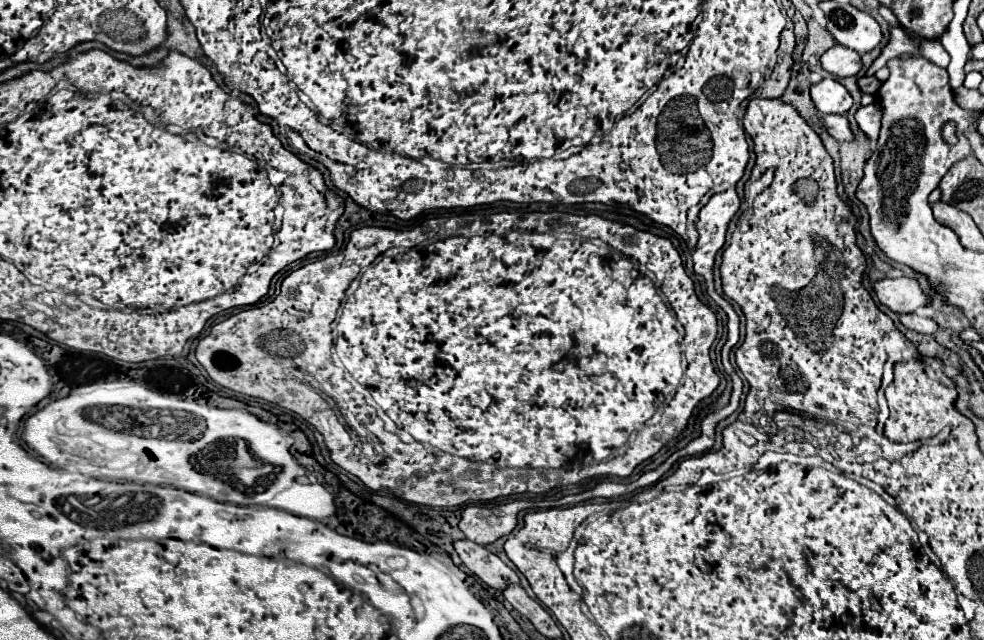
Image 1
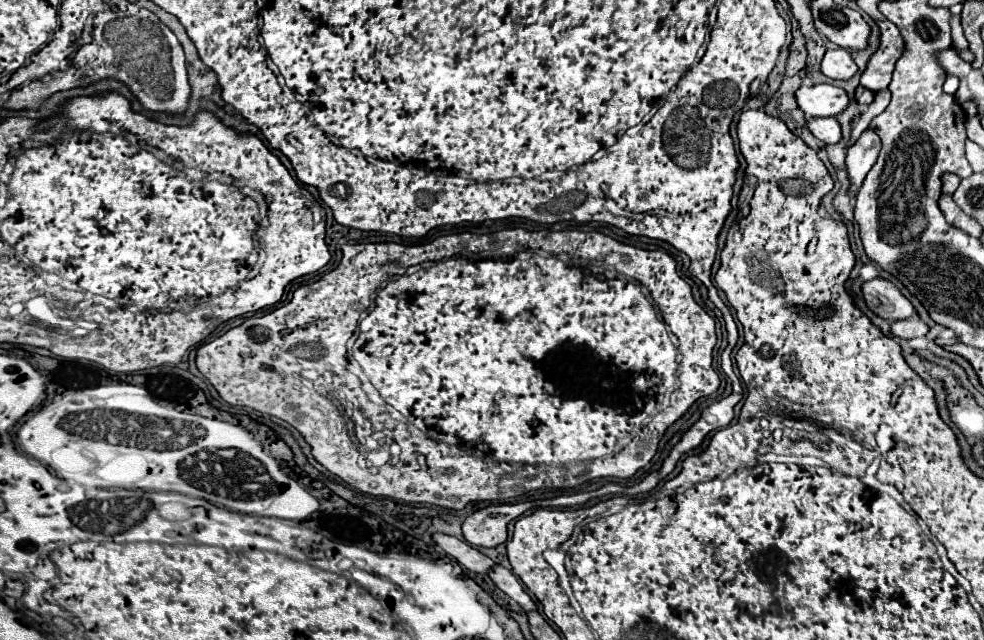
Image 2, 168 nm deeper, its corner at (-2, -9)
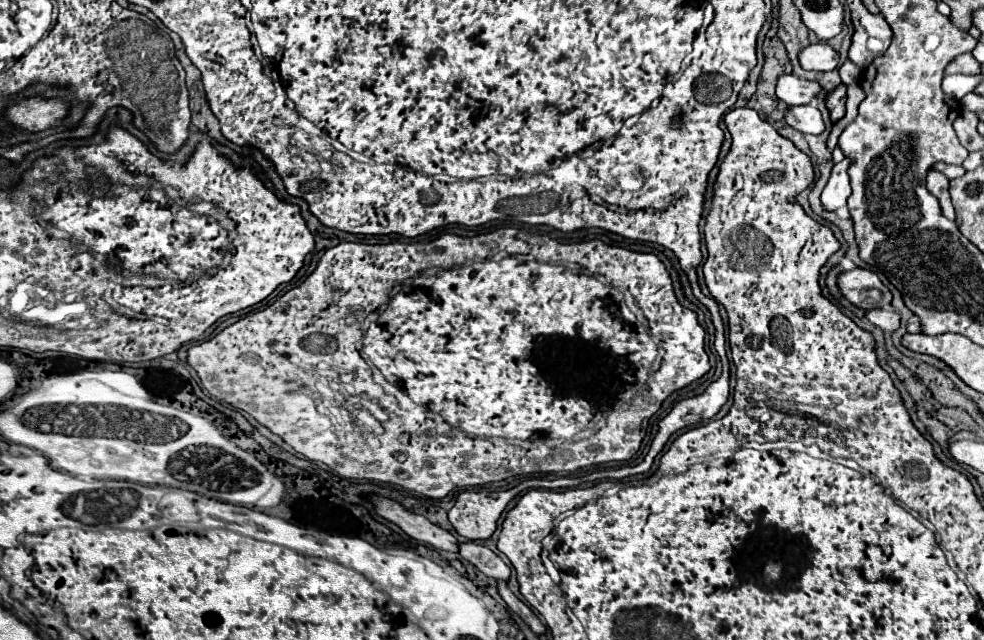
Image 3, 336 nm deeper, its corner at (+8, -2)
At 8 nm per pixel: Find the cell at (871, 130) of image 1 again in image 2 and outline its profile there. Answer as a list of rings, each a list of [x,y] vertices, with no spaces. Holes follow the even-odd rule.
[[[867,128],[857,138],[857,142],[847,150],[847,174],[851,180],[851,196],[859,192],[865,174],[871,170],[871,166],[877,160],[879,148],[881,148],[879,136],[871,128]]]

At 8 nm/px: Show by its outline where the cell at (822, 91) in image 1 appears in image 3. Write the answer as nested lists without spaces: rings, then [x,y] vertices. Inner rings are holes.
[[[795,75],[777,77],[777,97],[787,105],[807,105],[819,91],[821,85],[817,81],[805,81]]]

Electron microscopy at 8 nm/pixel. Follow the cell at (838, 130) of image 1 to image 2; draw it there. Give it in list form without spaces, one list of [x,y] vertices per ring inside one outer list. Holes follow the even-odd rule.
[[[807,118],[809,130],[825,144],[837,144],[841,140],[841,126],[837,118]]]

